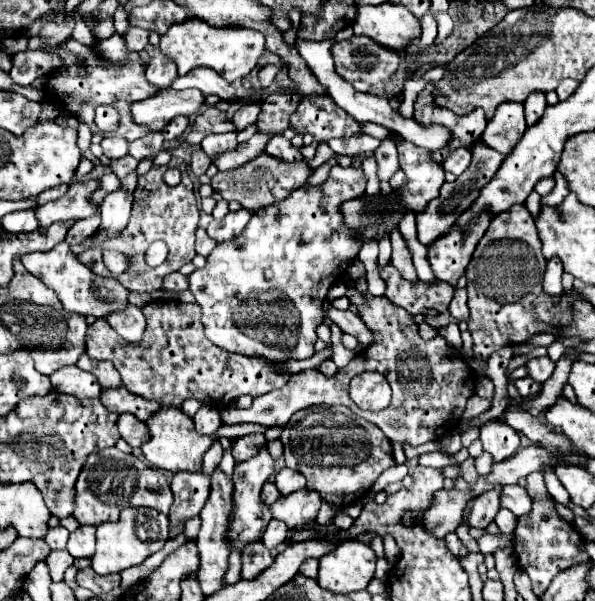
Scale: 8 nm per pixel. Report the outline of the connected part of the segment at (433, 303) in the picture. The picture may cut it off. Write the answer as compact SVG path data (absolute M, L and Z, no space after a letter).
M392 263L378 265L378 271L386 283L384 297L412 315L418 315L424 309L436 309L442 313L448 309L454 297L454 287L448 285L446 281L440 279L432 279L428 283L420 279L408 281L400 275L400 271Z

